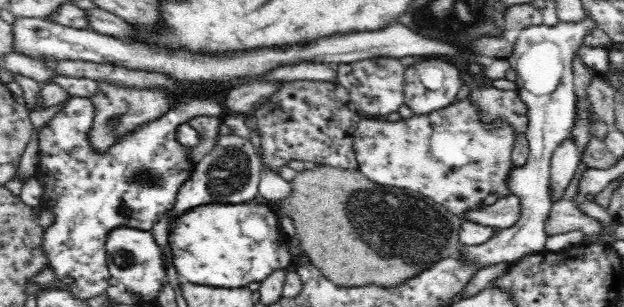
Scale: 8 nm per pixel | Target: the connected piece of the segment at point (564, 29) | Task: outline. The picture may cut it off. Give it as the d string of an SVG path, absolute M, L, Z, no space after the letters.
M586 18L578 24L559 22L555 27L529 26L523 28L515 40L513 52L506 60L515 70L514 91L526 108L528 129L529 156L527 164L513 167L506 180L508 191L521 199L521 218L511 228L500 231L480 245L461 245L455 256L463 265L475 265L477 271L487 269L502 262L513 262L525 254L543 253L548 234L543 229L544 220L552 207L552 198L548 192L550 177L550 158L554 150L573 135L577 118L577 95L573 83L572 60L583 46L583 36L597 28L597 25Z

